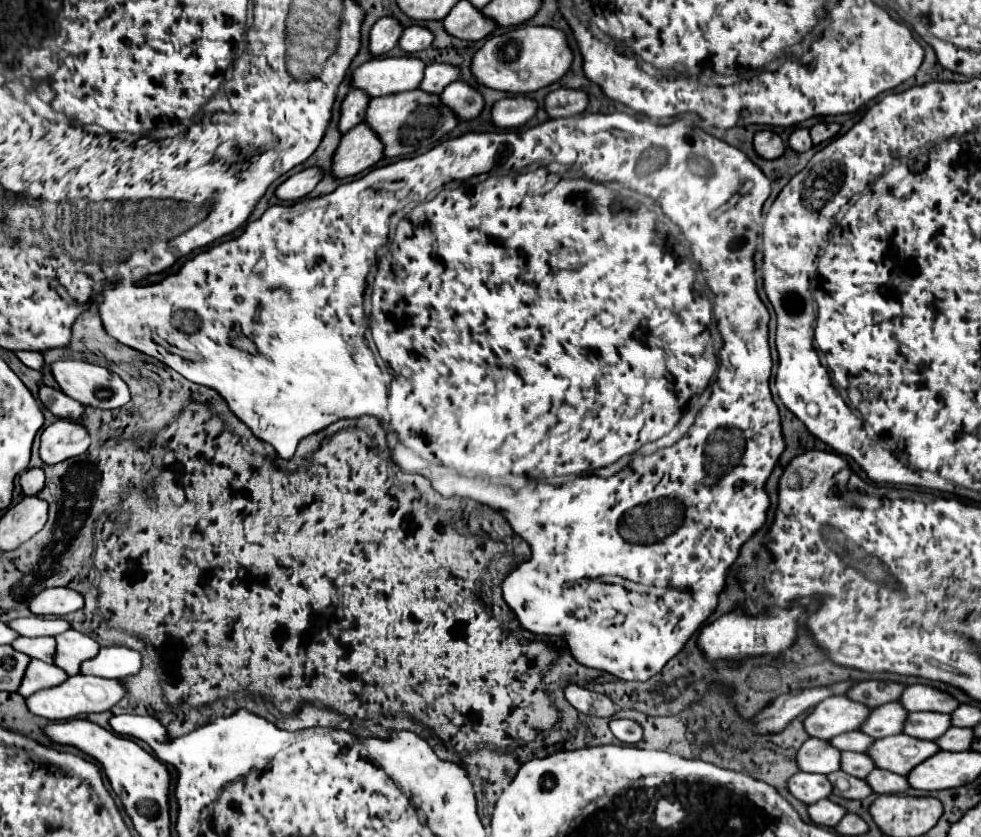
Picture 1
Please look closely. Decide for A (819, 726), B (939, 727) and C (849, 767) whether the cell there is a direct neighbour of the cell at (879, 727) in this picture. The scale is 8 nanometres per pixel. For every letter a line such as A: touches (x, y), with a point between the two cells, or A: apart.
A: touches (865, 718)
B: touches (904, 722)
C: apart

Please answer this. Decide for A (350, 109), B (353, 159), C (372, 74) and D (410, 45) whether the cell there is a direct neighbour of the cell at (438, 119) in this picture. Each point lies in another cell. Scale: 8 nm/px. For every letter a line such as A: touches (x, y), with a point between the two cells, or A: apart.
A: touches (365, 110)
B: touches (377, 136)
C: touches (394, 93)
D: apart

